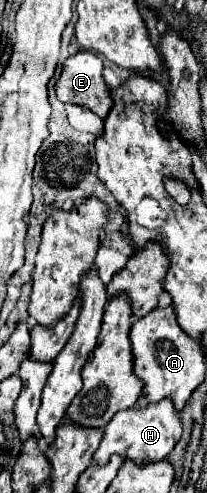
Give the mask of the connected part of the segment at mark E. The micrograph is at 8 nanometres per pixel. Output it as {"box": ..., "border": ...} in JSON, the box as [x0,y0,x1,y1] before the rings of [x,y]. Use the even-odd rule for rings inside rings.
{"box":[55,50,113,118],"border":[[[81,50],[63,62],[55,92],[57,100],[85,106],[99,118],[105,118],[113,106],[111,90],[103,80],[103,62],[97,54],[87,50]]]}

